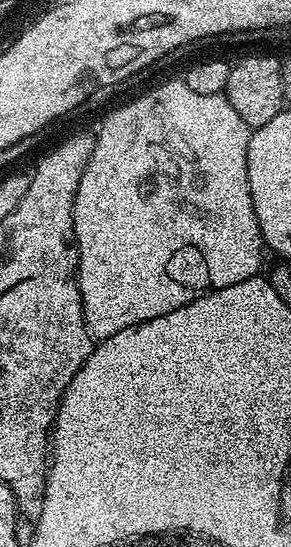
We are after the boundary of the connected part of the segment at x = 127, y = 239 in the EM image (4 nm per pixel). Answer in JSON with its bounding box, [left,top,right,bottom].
[74,78,264,340]

